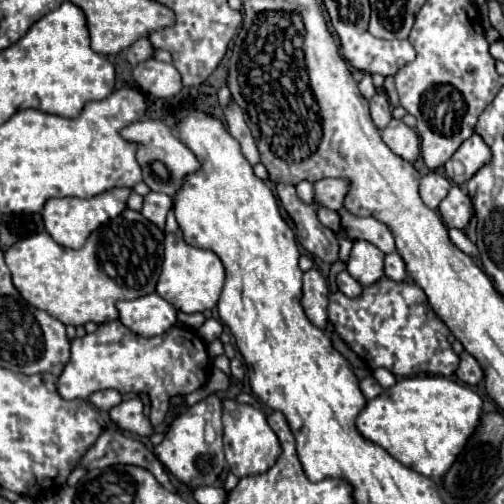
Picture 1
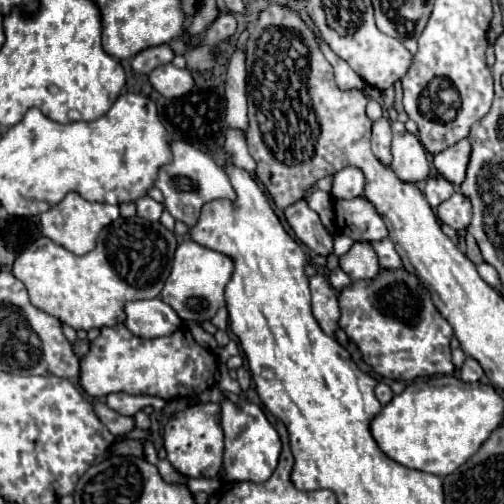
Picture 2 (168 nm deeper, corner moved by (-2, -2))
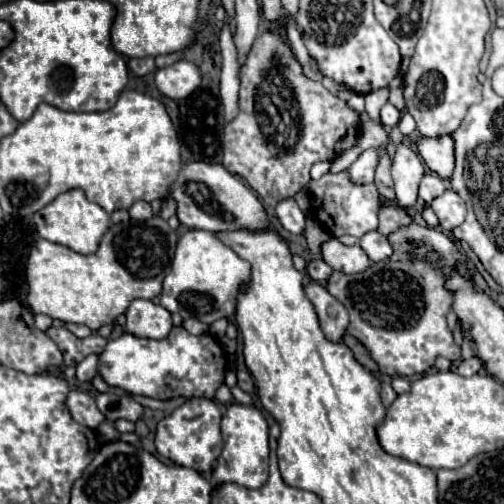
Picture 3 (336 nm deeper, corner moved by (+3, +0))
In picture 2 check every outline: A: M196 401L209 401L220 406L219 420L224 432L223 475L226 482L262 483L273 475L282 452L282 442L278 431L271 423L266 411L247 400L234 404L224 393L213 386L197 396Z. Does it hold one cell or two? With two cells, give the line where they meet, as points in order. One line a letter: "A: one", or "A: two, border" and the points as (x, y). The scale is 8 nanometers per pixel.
A: one

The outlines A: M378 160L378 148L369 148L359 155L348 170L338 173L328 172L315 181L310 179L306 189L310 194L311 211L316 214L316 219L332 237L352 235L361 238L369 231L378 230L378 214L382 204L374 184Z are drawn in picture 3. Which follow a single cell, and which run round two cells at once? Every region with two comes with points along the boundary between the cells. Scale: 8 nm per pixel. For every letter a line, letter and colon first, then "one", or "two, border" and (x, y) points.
A: two, border (348, 170), (347, 172), (354, 183), (373, 184)

